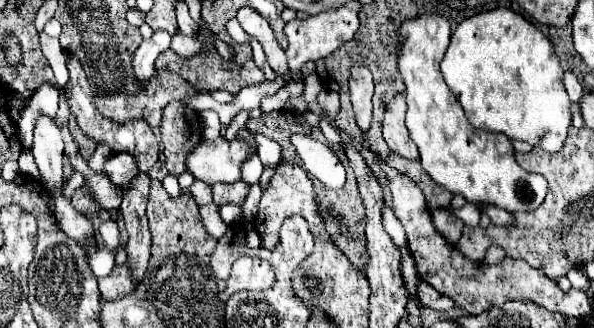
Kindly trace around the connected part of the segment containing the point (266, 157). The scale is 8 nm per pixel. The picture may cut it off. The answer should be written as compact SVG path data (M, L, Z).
M252 133L252 137L256 139L256 147L258 147L258 155L262 159L262 165L264 167L278 165L280 163L280 145L260 133Z

